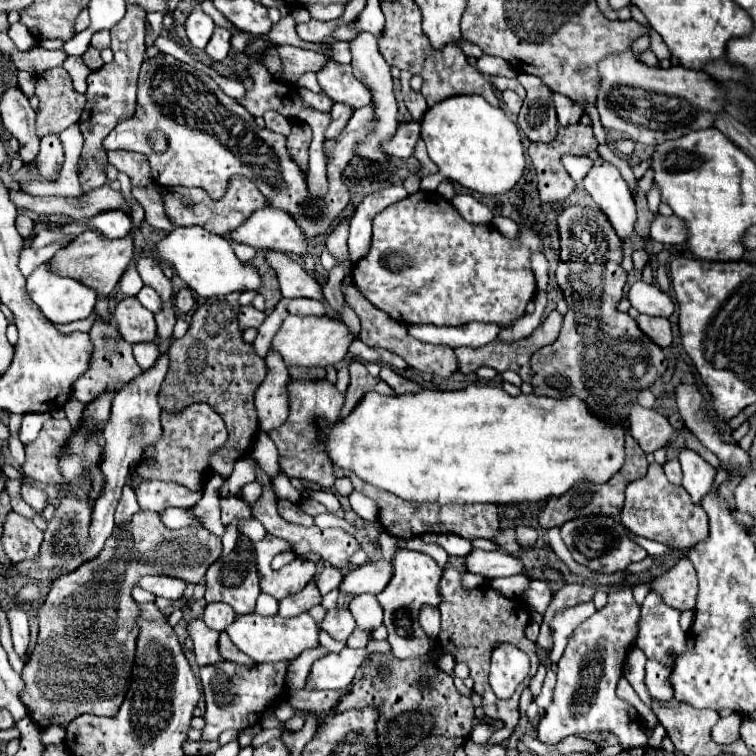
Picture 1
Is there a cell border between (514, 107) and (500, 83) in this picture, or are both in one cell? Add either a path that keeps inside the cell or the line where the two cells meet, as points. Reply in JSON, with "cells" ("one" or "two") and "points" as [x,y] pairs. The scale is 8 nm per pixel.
{"cells":"two","points":[[500,94],[504,90],[514,90],[514,92],[516,92],[520,96],[520,98],[522,98],[523,101]]}

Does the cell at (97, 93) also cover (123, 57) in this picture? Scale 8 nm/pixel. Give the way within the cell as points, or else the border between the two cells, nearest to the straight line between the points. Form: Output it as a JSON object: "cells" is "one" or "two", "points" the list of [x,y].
{"cells":"one","points":[[108,89],[119,84]]}

